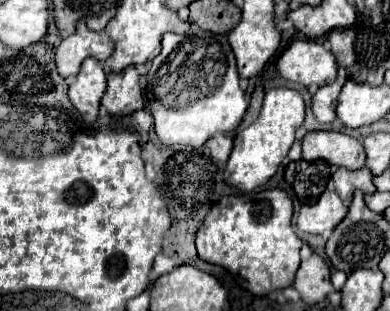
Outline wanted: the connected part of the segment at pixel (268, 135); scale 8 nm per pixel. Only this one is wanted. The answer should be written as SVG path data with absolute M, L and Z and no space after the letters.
M291 88L269 90L265 94L265 102L263 102L259 118L245 130L237 132L233 140L233 152L227 160L227 168L223 174L225 182L243 192L249 192L257 186L267 184L267 180L275 174L277 166L287 156L295 140L295 130L303 124L303 118L305 118L305 104L297 90L291 90Z

